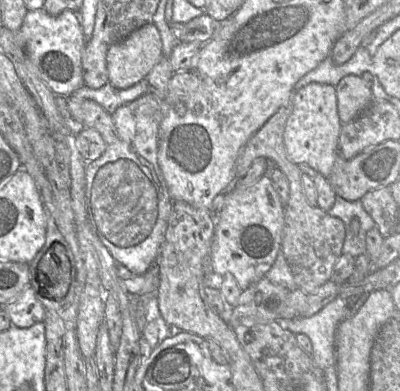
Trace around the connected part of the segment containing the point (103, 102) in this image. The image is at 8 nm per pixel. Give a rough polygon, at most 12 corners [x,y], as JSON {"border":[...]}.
{"border":[[142,80],[127,89],[82,86],[64,97],[95,101],[112,114],[146,93]]}

